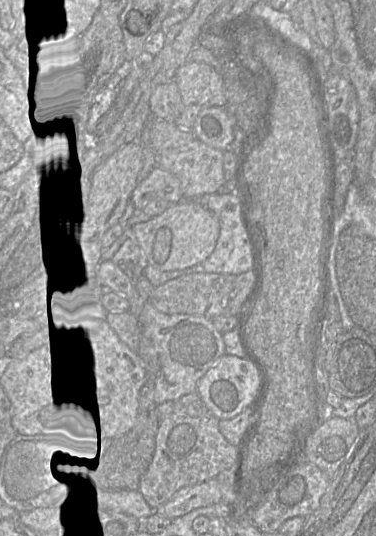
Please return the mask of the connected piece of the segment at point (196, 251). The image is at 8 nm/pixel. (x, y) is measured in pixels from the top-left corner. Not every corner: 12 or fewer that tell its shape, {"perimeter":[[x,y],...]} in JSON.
{"perimeter":[[197,200],[130,228],[160,271],[202,264],[218,218]]}

